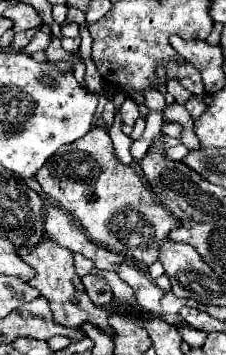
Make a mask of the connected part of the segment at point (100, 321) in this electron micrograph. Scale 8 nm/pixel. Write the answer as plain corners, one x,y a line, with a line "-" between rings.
44,241
44,243
40,243
40,247
36,247
36,251
30,251
30,253
24,251
22,259
24,259
30,267
36,269
38,275
36,275
36,279
32,279
30,285
36,287
42,297
48,299
50,309
52,309
52,317
54,317
54,321
56,321
58,325
72,327
72,329
82,329
84,323
92,323
92,325
98,327
100,331
112,333
112,327
108,325
106,309
96,307
96,305
88,299
88,295
86,295
82,283
80,283
80,279
78,279
78,275
76,275
76,271
74,271
72,253
70,253
68,249
60,247
60,245
54,243
54,241

